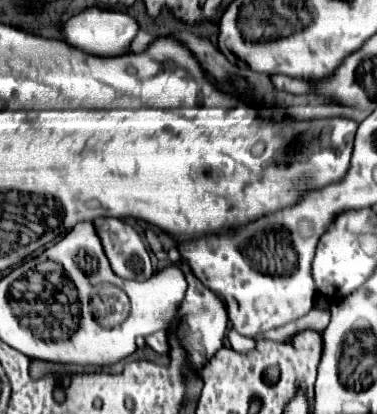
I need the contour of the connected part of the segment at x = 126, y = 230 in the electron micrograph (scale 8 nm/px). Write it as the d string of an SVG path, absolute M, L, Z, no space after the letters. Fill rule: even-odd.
M97 218L93 220L93 226L101 238L105 256L119 278L147 280L153 274L147 248L135 228L119 218Z

